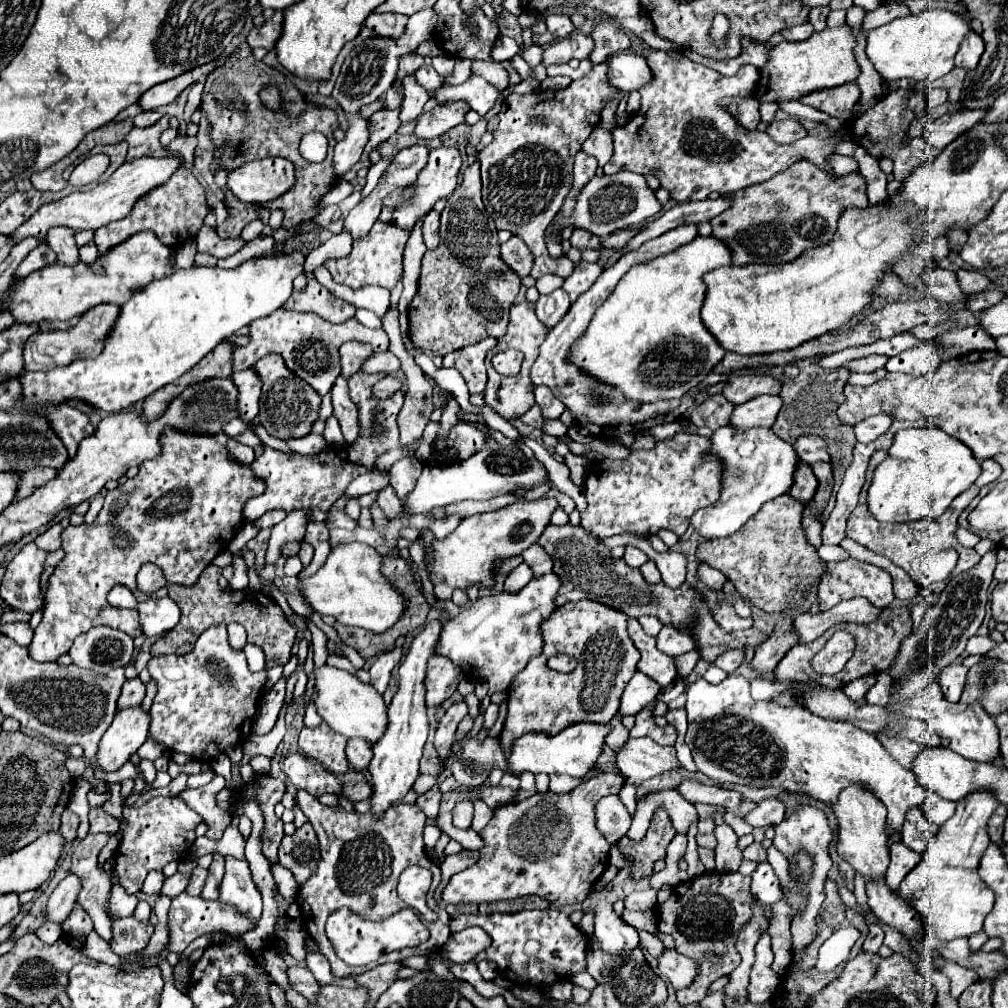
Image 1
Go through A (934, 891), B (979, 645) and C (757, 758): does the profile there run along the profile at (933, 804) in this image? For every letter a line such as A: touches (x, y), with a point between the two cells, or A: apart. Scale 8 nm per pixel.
A: touches (950, 817)
B: apart
C: touches (924, 800)

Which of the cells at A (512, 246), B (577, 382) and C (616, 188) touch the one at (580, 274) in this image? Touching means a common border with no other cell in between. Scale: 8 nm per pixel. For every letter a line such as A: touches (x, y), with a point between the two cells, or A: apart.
A: apart
B: touches (590, 288)
C: apart

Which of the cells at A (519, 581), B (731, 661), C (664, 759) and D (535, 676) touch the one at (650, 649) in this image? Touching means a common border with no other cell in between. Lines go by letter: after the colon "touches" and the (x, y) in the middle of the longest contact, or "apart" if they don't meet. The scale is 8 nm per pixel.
A: apart
B: apart
C: apart
D: touches (633, 644)

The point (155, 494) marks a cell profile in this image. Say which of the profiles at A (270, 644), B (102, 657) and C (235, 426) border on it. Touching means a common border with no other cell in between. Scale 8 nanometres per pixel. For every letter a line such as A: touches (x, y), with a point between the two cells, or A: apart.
A: touches (197, 579)
B: touches (100, 625)
C: touches (225, 433)

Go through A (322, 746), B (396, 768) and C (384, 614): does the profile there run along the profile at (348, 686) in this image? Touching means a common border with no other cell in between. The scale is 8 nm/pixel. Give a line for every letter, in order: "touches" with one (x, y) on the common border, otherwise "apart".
A: touches (333, 729)
B: touches (386, 726)
C: apart

